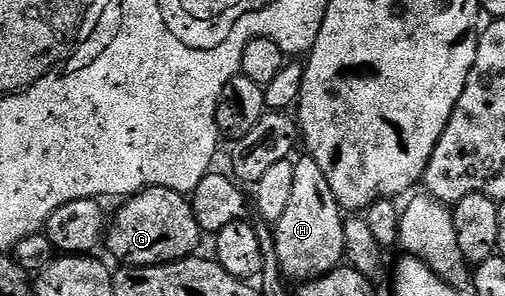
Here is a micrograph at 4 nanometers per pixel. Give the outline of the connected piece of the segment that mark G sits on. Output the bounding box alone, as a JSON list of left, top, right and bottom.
[104,185,204,266]

